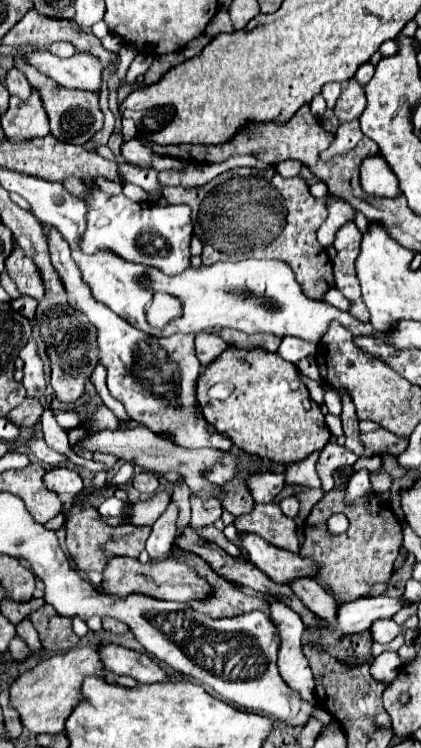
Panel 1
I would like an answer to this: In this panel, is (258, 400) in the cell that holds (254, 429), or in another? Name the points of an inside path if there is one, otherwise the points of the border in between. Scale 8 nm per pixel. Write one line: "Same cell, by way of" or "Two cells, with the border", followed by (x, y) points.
Same cell, by way of (259, 416)

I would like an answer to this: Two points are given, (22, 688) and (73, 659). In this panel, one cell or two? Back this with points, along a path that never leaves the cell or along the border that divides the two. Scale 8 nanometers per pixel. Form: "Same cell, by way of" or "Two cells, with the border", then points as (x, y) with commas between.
Same cell, by way of (29, 692)

